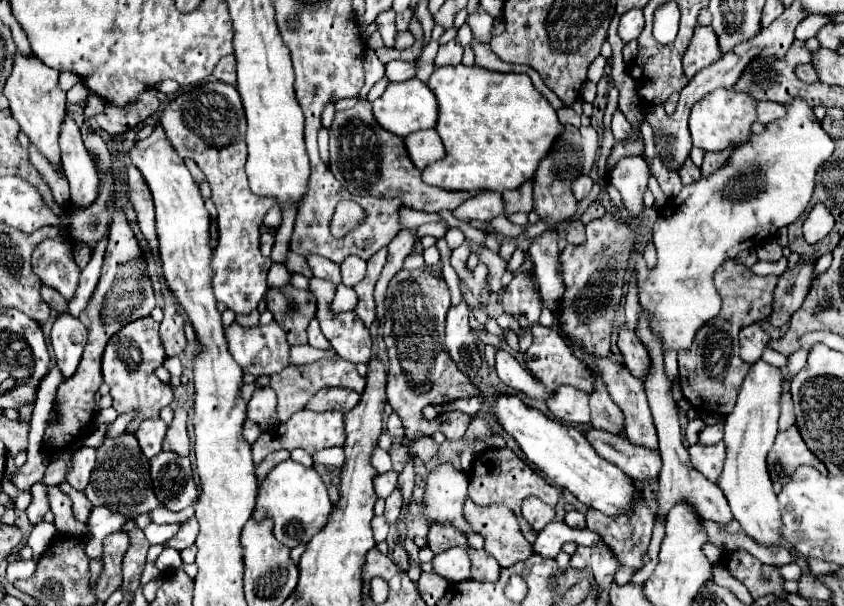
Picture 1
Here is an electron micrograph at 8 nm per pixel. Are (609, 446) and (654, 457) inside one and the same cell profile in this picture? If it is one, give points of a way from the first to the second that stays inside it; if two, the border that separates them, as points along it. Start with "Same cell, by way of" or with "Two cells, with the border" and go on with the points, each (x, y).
Same cell, by way of (627, 467)

